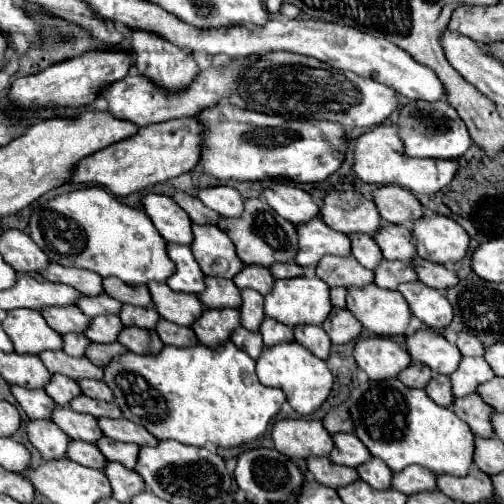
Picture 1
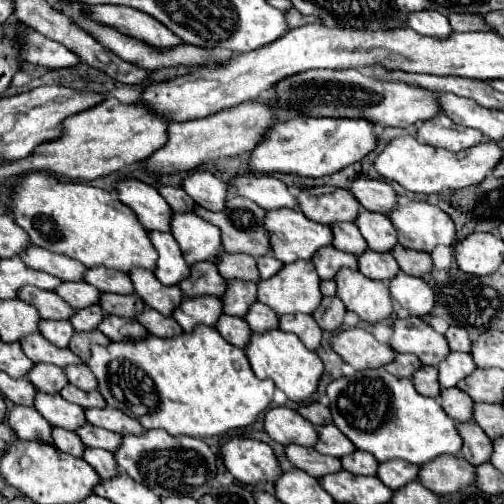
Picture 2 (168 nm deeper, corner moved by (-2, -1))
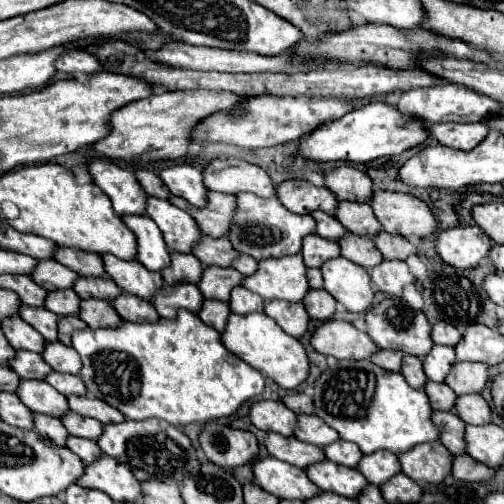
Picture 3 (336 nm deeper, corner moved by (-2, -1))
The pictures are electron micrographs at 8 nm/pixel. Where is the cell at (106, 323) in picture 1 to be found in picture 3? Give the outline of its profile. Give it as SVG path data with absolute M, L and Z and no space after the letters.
M56 290L56 292L48 292L46 310L58 316L78 316L80 302L82 300L74 290Z

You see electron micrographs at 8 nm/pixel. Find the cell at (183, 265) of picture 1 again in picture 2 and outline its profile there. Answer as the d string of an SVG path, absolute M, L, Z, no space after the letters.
M152 230L152 232L148 232L148 238L152 240L152 244L158 252L154 276L162 284L174 286L182 278L186 278L186 274L190 274L190 266L186 262L182 262L182 252L178 250L178 242L174 242L174 236L170 232Z

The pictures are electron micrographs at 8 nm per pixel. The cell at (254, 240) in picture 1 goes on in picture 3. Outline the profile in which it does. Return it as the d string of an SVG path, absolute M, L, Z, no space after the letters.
M210 192L208 204L204 208L190 206L190 202L178 196L170 196L170 202L188 212L198 222L200 230L212 238L222 238L230 232L230 222L234 218L234 210L238 208L234 196L220 192Z

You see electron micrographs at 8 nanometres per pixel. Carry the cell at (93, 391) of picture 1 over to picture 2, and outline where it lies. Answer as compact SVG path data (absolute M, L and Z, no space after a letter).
M74 364L74 366L66 366L64 368L66 376L68 376L68 382L82 388L82 390L96 390L96 378L92 374L92 370L84 364Z

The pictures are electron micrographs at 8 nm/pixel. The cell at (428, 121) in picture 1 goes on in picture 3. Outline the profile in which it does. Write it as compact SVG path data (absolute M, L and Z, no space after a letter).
M434 124L430 128L430 136L450 148L458 148L458 150L472 150L474 146L478 146L488 134L488 128L484 124Z

